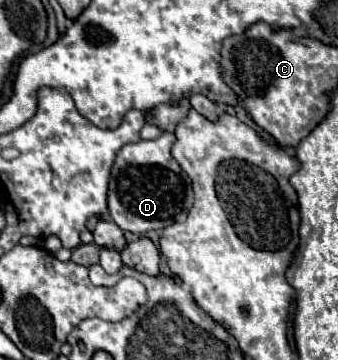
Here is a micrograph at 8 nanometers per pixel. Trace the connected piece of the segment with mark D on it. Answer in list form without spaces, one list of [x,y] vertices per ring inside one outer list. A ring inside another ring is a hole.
[[[163,133],[157,139],[151,141],[139,141],[139,143],[131,143],[125,145],[119,153],[117,159],[113,163],[111,169],[111,177],[109,177],[109,197],[107,197],[107,209],[109,209],[109,217],[123,229],[123,231],[131,231],[137,235],[143,235],[151,229],[165,229],[167,225],[175,223],[175,221],[183,221],[193,205],[193,191],[191,191],[191,179],[187,177],[187,173],[183,173],[183,169],[179,167],[179,163],[173,159],[171,155],[171,145],[175,143],[175,135],[173,133]]]

